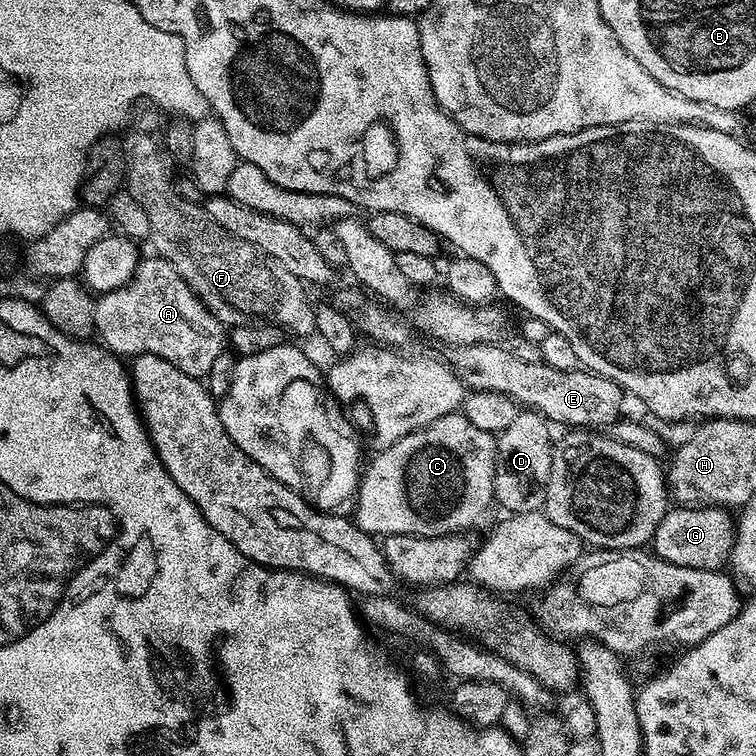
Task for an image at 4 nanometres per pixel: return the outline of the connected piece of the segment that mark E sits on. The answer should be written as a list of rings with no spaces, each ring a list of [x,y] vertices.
[[[503,343],[494,344],[460,344],[452,352],[450,359],[451,371],[459,376],[465,389],[473,392],[504,392],[509,398],[516,401],[517,405],[528,410],[535,410],[548,419],[553,425],[570,424],[576,430],[596,430],[601,426],[610,425],[621,419],[620,407],[624,404],[626,393],[620,385],[615,384],[610,378],[599,376],[596,372],[587,370],[558,370],[549,364],[524,362],[516,356],[511,347],[503,348]]]

